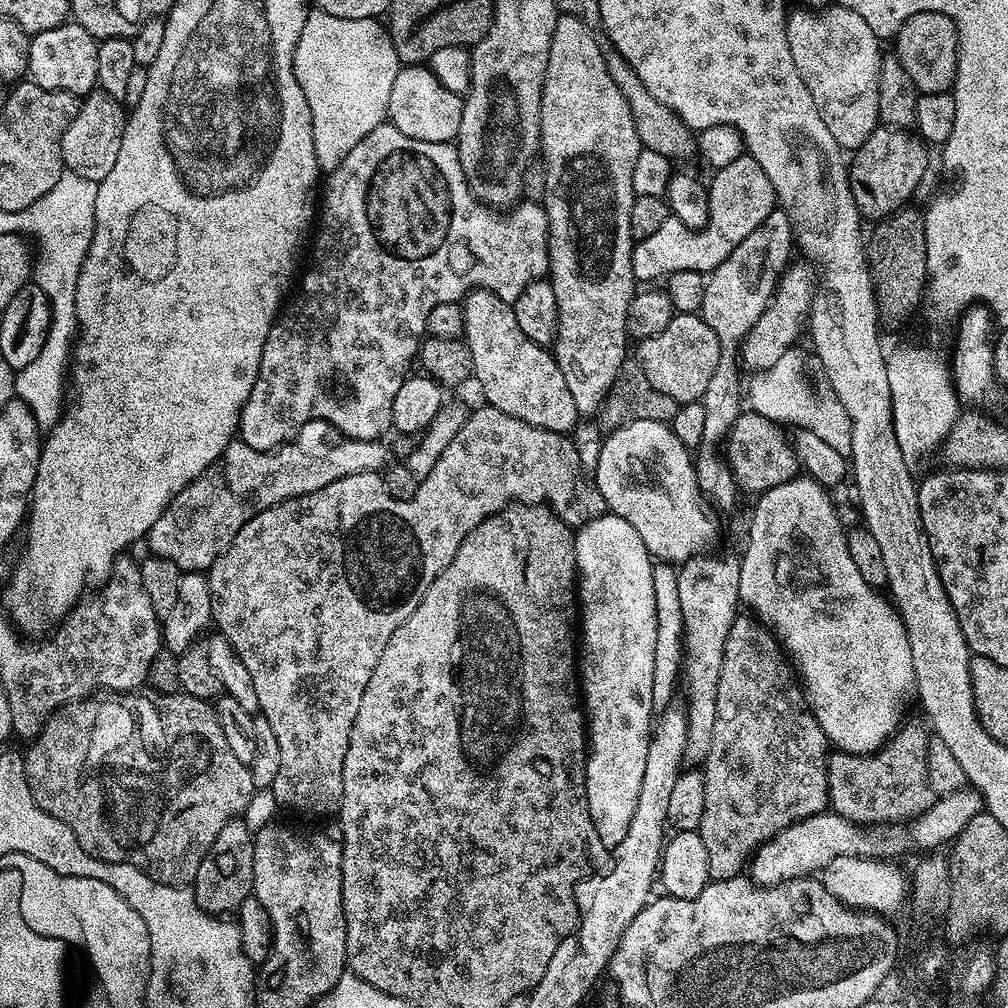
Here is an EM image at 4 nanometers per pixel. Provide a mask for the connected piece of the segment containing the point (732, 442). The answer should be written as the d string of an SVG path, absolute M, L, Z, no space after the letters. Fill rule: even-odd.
M751 410L741 411L740 417L728 432L726 441L726 459L733 479L741 489L759 494L793 479L801 471L802 465L796 459L789 437L783 436L781 430L771 420Z

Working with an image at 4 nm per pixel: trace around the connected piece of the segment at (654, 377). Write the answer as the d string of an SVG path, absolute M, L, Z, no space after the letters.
M676 312L660 334L639 341L634 348L634 358L642 366L642 374L646 374L650 386L654 386L654 390L662 390L662 394L670 394L670 398L677 400L680 405L703 401L706 385L714 374L714 366L718 366L719 357L718 334L714 334L714 330L706 326L704 317L695 312Z

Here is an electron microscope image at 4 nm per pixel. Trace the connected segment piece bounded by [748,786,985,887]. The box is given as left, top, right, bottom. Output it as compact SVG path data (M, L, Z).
M971 786L959 788L957 792L939 797L930 806L930 810L907 823L889 822L873 826L855 824L853 820L847 820L834 811L825 810L791 824L786 830L780 831L778 835L761 844L753 853L748 872L753 883L768 887L783 881L795 880L800 876L816 874L816 871L827 869L833 860L843 856L896 858L904 848L936 850L944 846L940 844L946 846L954 841L962 828L983 811L985 811L984 800Z

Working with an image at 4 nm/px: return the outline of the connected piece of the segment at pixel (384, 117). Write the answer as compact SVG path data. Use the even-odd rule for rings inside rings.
M319 10L309 11L294 50L292 69L310 106L310 118L314 126L314 154L318 158L321 173L327 174L342 166L342 158L346 158L346 154L350 154L350 150L354 150L354 146L358 146L358 142L370 134L370 130L388 120L390 90L394 87L394 78L401 67L392 41L388 39L379 19L336 18Z

